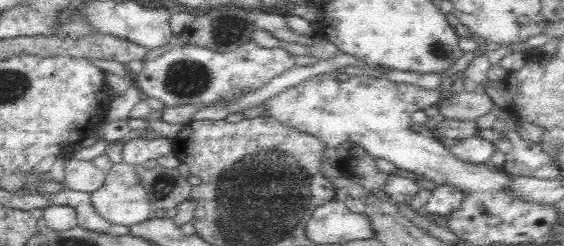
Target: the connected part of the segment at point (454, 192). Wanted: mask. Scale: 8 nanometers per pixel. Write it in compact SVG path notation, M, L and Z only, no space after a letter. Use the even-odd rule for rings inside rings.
M442 183L431 191L430 199L421 211L428 216L448 215L463 205L466 196L461 187Z

